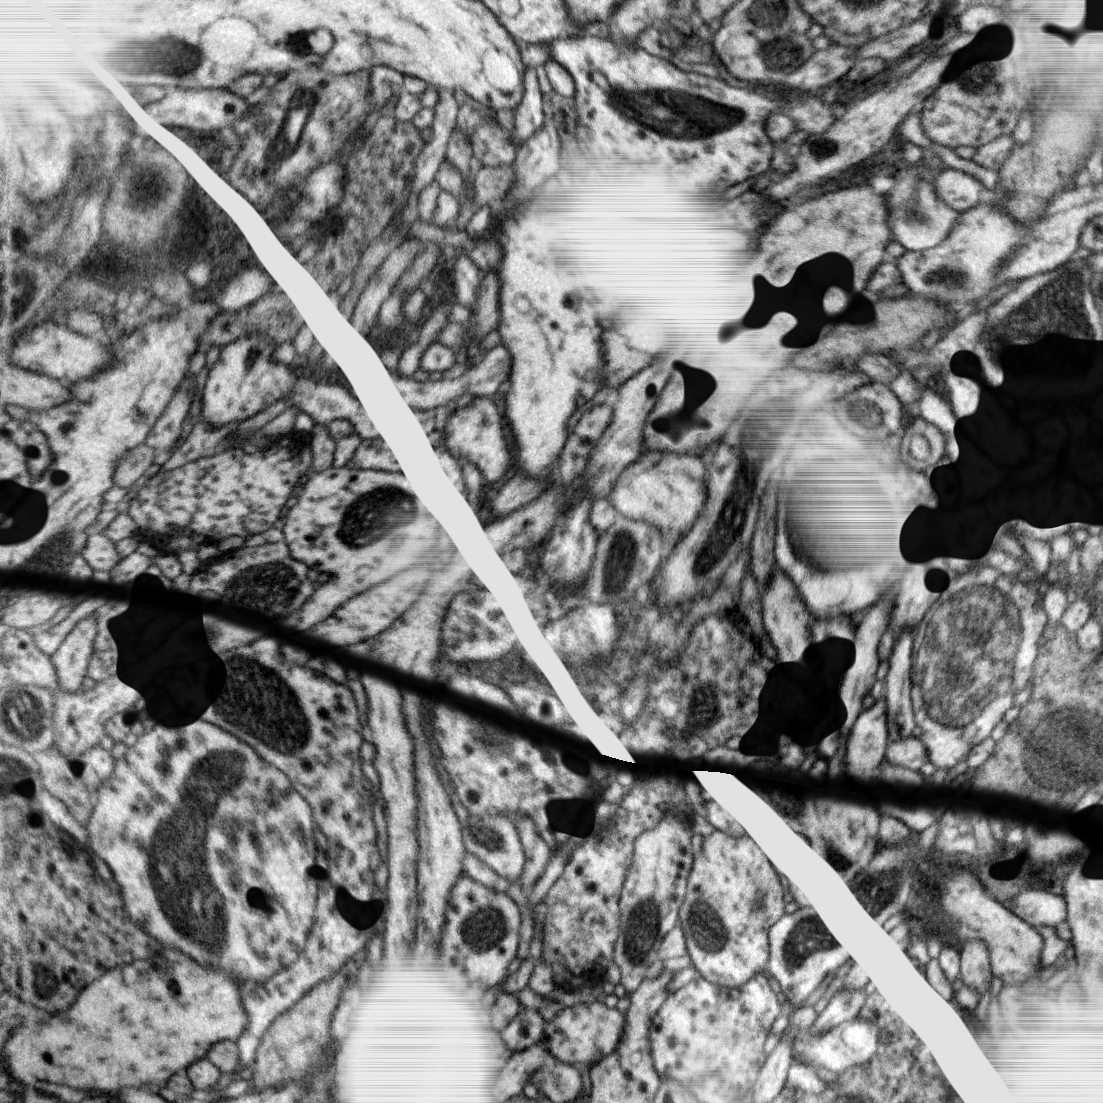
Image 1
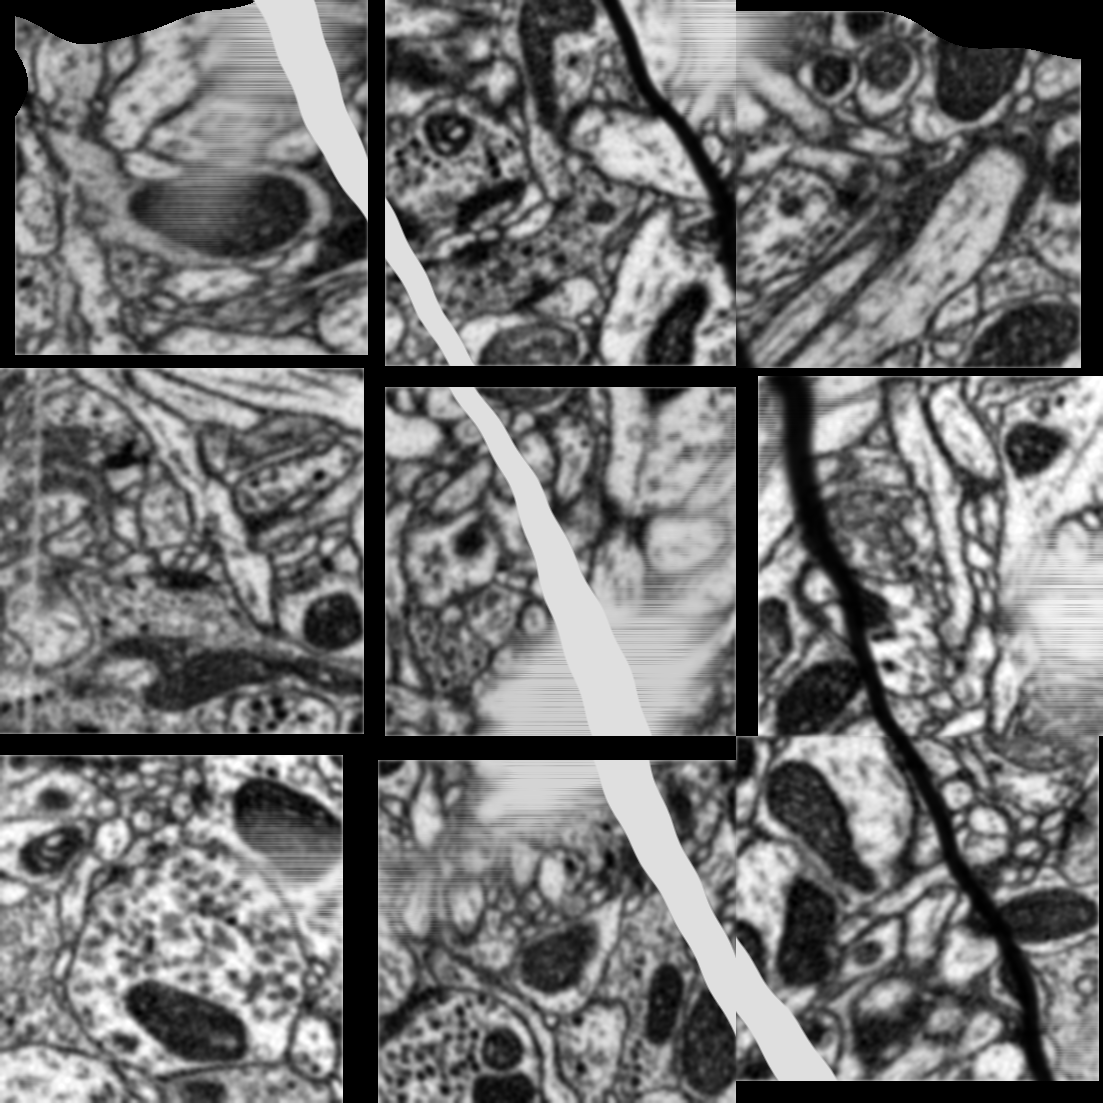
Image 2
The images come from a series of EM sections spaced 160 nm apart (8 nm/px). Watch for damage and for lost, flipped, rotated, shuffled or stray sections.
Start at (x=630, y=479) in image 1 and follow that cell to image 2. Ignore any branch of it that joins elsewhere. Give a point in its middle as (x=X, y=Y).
(x=680, y=547)

